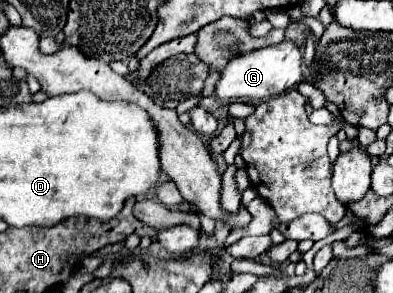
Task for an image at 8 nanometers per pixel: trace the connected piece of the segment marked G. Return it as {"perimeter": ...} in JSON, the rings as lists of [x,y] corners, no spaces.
{"perimeter":[[[284,40],[280,44],[234,56],[226,68],[220,70],[220,78],[214,86],[214,96],[220,100],[268,100],[280,96],[284,90],[298,82],[302,82],[302,52],[292,40]]]}

